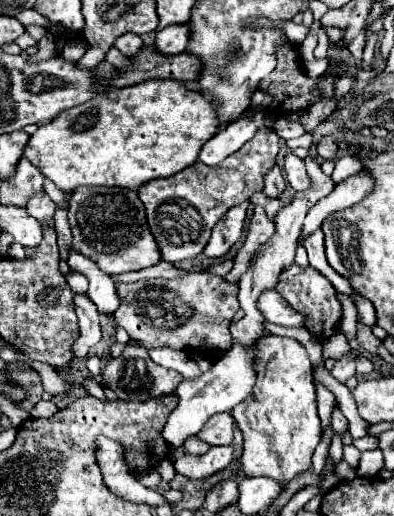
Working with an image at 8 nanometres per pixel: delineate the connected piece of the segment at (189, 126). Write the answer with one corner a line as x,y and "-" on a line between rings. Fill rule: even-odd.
151,79
125,89
111,89
75,109
63,111
55,121
41,125
23,149
27,157
61,191
71,193
77,187
121,187
137,191
145,181
171,177
193,165
203,143
217,133
217,121
211,105
197,91
185,89
179,81

